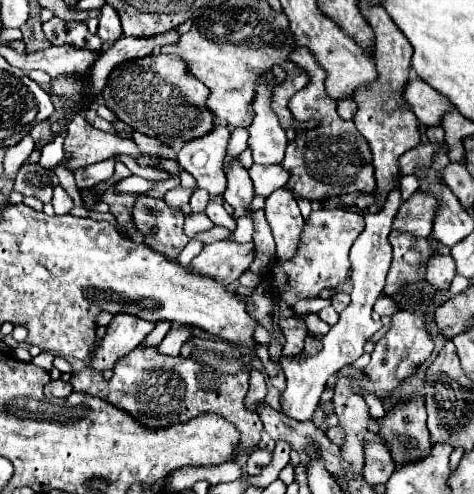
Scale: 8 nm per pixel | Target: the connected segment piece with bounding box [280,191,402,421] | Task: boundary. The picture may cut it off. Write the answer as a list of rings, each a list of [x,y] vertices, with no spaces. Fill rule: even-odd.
[[[392,191],[388,195],[388,201],[382,211],[378,211],[376,215],[372,215],[372,213],[364,215],[366,229],[362,231],[362,235],[354,241],[354,245],[350,249],[352,283],[354,283],[352,303],[340,313],[340,321],[334,327],[330,327],[330,331],[324,335],[322,351],[316,355],[308,355],[308,357],[306,357],[306,353],[298,353],[294,357],[284,357],[284,355],[280,357],[280,365],[286,373],[286,389],[280,397],[280,409],[290,419],[296,419],[296,421],[312,419],[328,379],[332,375],[336,375],[344,365],[350,365],[352,361],[356,361],[364,353],[366,339],[372,337],[382,327],[382,323],[372,321],[370,315],[372,315],[374,301],[382,295],[384,279],[390,269],[392,245],[388,243],[388,235],[392,231],[392,221],[394,221],[394,215],[398,213],[400,203],[402,203],[400,191]]]

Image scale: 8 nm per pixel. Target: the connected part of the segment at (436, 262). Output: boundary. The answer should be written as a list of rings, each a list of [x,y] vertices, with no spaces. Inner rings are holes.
[[[436,255],[430,257],[424,279],[428,285],[432,285],[434,291],[448,291],[454,275],[456,275],[454,259],[450,259],[450,255]]]

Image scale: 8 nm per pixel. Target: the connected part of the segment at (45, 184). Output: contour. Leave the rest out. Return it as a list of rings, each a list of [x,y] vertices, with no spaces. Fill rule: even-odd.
[[[24,163],[16,175],[14,189],[22,195],[32,195],[42,203],[52,201],[52,191],[58,185],[58,177],[54,171],[46,171],[40,165]]]

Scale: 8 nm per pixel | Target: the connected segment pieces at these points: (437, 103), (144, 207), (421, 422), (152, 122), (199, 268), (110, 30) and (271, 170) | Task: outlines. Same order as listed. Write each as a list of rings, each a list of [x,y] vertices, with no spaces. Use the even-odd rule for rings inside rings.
[[[412,79],[406,85],[404,99],[408,99],[408,103],[414,109],[414,115],[426,127],[442,125],[444,115],[454,109],[450,99],[446,99],[444,95],[438,95],[438,91],[434,91],[432,87],[426,87],[426,83],[420,83],[420,79]]]
[[[138,195],[132,207],[132,219],[136,231],[142,235],[142,243],[168,259],[176,259],[190,241],[182,231],[182,211],[178,207],[166,205],[164,199]],[[148,209],[152,209],[152,213],[148,213]]]
[[[414,397],[412,401],[398,405],[376,423],[378,435],[398,465],[410,463],[410,459],[422,459],[422,455],[430,451],[430,435],[422,397]]]
[[[148,55],[122,63],[110,73],[102,95],[120,121],[166,145],[186,143],[214,129],[214,113],[206,105],[210,91],[188,73],[188,63],[178,55]]]
[[[216,241],[206,245],[198,257],[188,265],[190,271],[196,271],[204,277],[210,277],[222,285],[234,283],[254,259],[254,243],[232,243],[232,241]]]
[[[104,5],[102,7],[102,15],[100,15],[100,27],[98,27],[98,37],[104,43],[114,43],[122,37],[122,25],[120,25],[120,17],[118,11],[112,5]]]
[[[252,165],[248,173],[254,183],[254,193],[262,197],[268,197],[290,179],[290,171],[286,171],[282,165]]]

